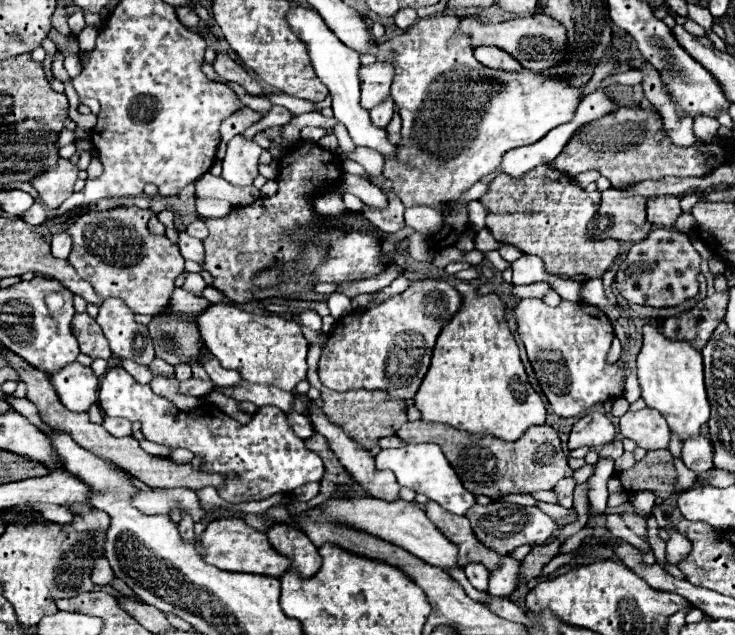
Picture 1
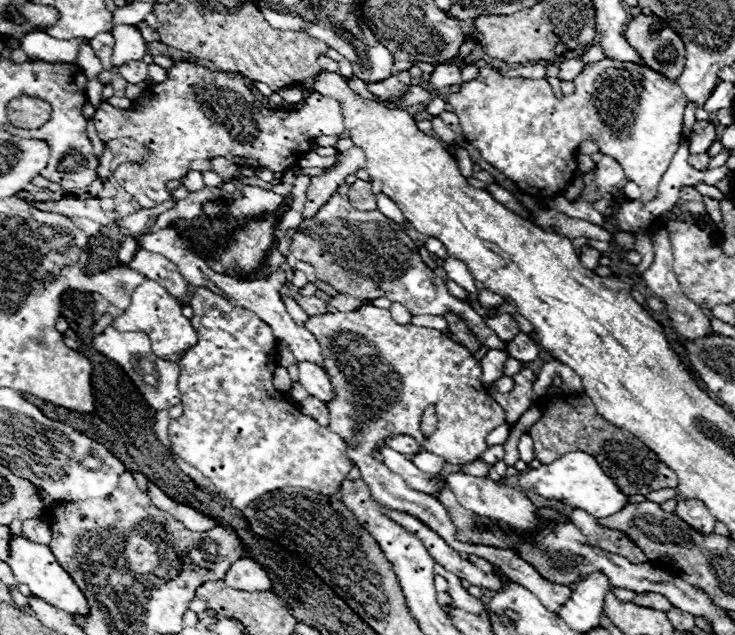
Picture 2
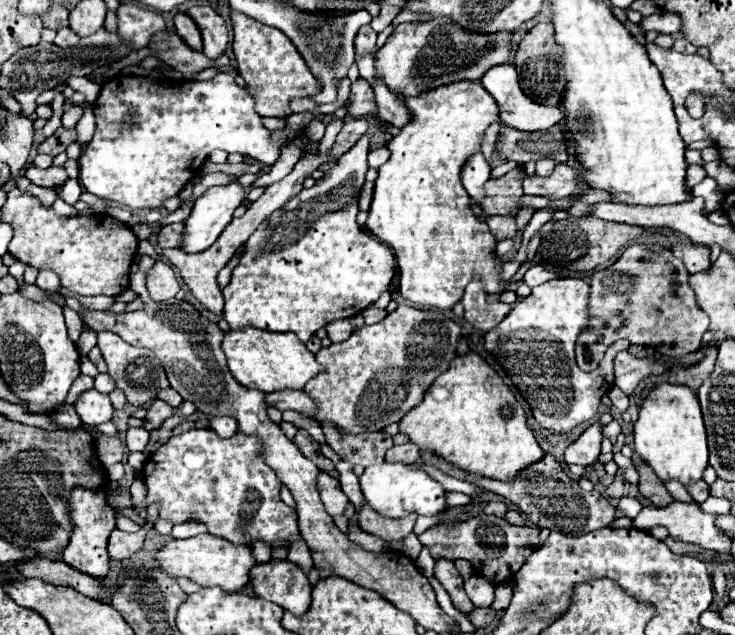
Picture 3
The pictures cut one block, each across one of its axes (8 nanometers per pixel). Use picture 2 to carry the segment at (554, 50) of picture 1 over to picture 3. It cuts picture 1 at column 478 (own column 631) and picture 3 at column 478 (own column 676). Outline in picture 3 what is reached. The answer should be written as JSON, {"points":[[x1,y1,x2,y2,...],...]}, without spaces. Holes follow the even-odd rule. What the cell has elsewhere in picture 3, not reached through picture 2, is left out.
{"points":[[434,18,430,22,398,24,392,36,382,46,382,50,376,52,376,72,378,72,378,78,382,78,382,82,398,96,420,96,422,92,428,92,430,88,452,84,454,80,478,80,488,68,506,64,510,60,512,44,514,44,514,36,510,36,508,32,498,32,498,34,488,34,488,36,474,34,448,22,446,18]]}

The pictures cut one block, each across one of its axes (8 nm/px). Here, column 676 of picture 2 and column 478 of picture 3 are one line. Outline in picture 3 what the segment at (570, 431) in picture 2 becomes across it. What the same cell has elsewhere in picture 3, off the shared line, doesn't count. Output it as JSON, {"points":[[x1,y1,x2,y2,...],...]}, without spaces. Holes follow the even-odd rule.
{"points":[[550,454,522,470,520,476,512,482,512,486,488,478,474,478,472,482,510,500,514,506,518,506,518,512,524,514,538,528,548,528,552,532,562,532,566,536,582,536,606,528,614,520,614,506,600,492,582,490,578,482,568,478,568,474,558,466,558,462]]}

